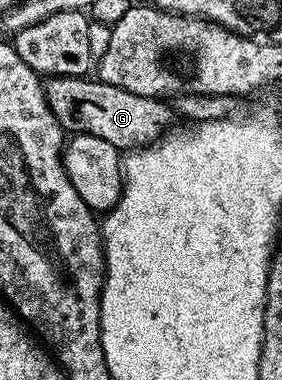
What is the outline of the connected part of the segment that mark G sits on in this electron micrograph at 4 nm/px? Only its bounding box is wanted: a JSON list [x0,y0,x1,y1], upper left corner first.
[44,76,176,150]

